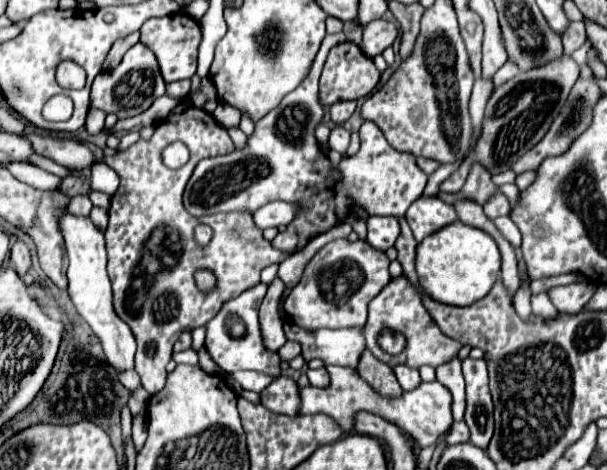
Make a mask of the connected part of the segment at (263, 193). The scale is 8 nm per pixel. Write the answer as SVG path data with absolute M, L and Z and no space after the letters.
M344 33L324 37L302 85L288 93L266 117L254 123L254 133L248 137L244 149L202 159L196 165L184 189L184 207L188 213L202 217L232 211L254 212L270 201L298 203L300 213L296 219L272 240L274 247L290 253L304 249L312 237L344 221L350 213L350 205L362 205L370 215L398 217L406 213L412 201L422 195L428 175L416 165L416 157L412 153L394 151L372 121L365 121L359 129L360 151L354 159L342 159L340 181L330 179L330 161L318 149L314 127L320 123L324 113L318 101L318 79L330 47L342 41L346 41Z

